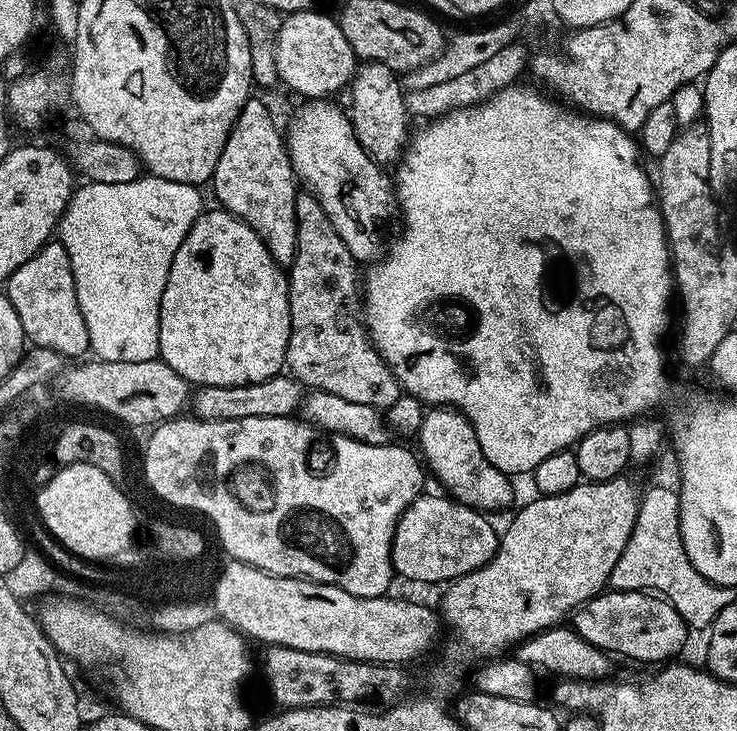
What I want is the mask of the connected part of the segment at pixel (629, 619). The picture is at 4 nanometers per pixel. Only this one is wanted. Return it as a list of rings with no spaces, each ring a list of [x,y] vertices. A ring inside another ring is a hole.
[[[605,590],[572,613],[570,626],[578,635],[586,638],[590,646],[598,646],[602,651],[617,657],[625,656],[628,660],[656,665],[679,657],[676,655],[683,650],[690,635],[688,623],[682,614],[674,610],[670,601],[651,592]]]

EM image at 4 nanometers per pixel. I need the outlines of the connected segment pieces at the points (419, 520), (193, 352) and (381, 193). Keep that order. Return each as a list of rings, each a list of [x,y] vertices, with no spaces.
[[[422,494],[407,508],[394,530],[392,539],[392,571],[397,577],[417,580],[420,584],[455,582],[461,576],[484,568],[492,561],[500,545],[500,532],[491,524],[489,517],[478,508],[460,504],[447,494],[428,496]]]
[[[205,210],[190,226],[190,234],[178,246],[178,254],[174,254],[172,269],[166,282],[166,290],[160,299],[160,354],[159,359],[165,360],[182,378],[187,380],[189,385],[203,386],[242,386],[243,384],[253,384],[262,382],[271,376],[281,375],[282,369],[286,364],[286,350],[290,342],[290,298],[288,297],[288,276],[281,265],[274,262],[270,250],[258,238],[249,224],[242,222],[237,216],[231,216],[230,213],[223,210]]]
[[[312,98],[293,114],[288,128],[286,124],[288,157],[299,183],[326,210],[326,218],[338,230],[338,238],[346,242],[346,250],[361,265],[368,266],[385,255],[388,223],[398,212],[398,189],[393,177],[389,173],[387,176],[387,171],[360,145],[349,113],[332,103],[336,102]]]

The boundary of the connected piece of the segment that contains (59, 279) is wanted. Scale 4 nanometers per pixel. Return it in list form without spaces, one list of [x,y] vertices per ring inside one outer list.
[[[49,242],[6,281],[6,295],[22,322],[25,337],[35,347],[49,348],[59,352],[61,357],[80,358],[89,351],[90,334],[86,330],[86,318],[78,306],[78,294],[74,286],[74,270],[70,266],[70,254],[63,244]]]

